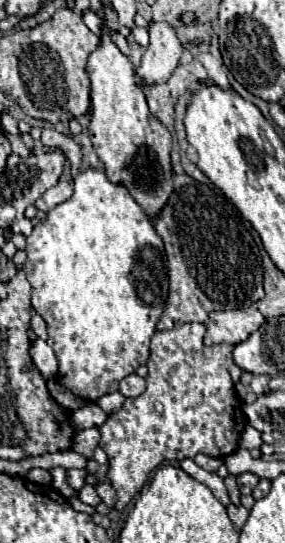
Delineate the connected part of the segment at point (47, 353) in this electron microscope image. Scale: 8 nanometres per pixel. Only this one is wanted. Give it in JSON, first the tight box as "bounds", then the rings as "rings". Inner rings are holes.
{"bounds":[31,339,57,379],"rings":[[[37,339],[35,343],[31,343],[31,357],[33,357],[33,365],[43,373],[45,379],[55,377],[57,373],[57,357],[55,351],[41,339]]]}

